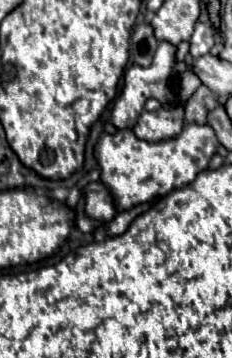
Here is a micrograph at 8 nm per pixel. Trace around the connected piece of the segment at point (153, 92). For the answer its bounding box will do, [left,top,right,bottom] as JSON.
[113,44,177,128]

